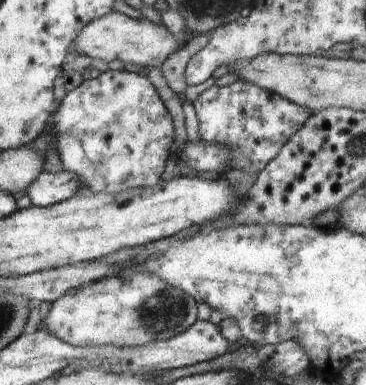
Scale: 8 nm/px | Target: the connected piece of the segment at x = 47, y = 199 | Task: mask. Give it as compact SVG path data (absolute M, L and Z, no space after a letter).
M62 170L56 173L43 171L39 174L39 177L36 178L34 184L32 184L26 191L34 206L49 207L70 198L78 189L79 179L76 178L76 175Z

